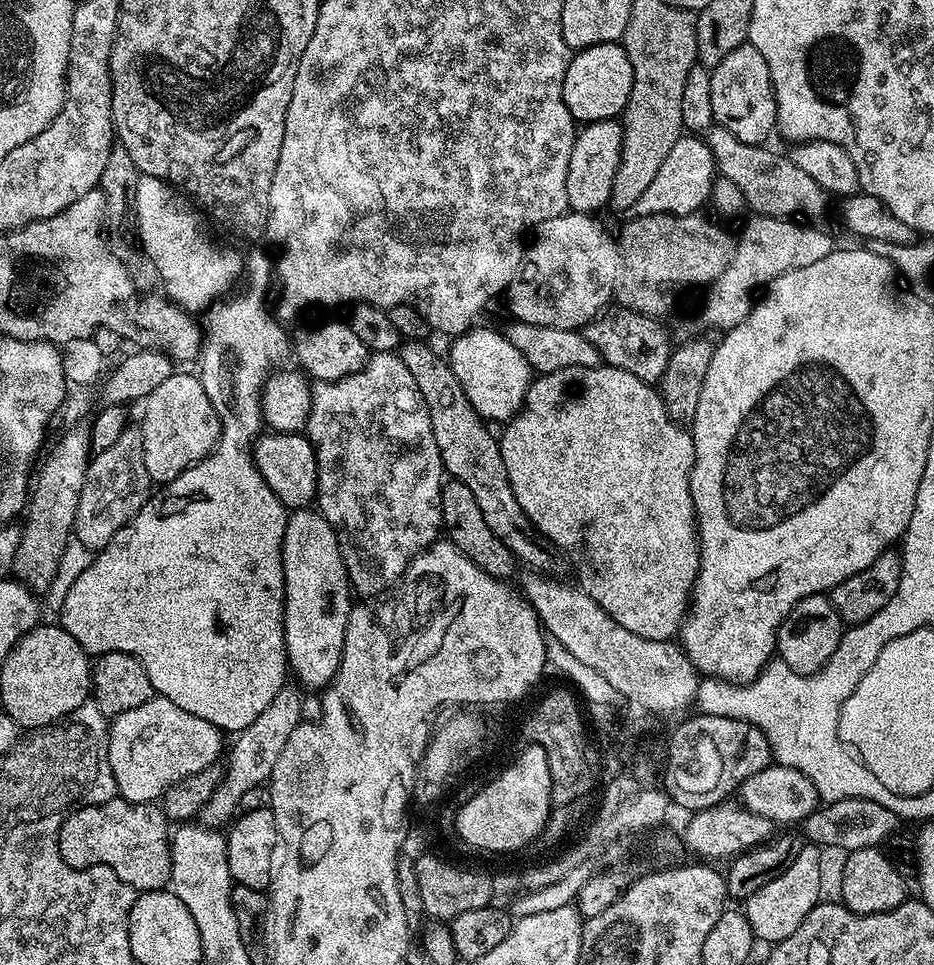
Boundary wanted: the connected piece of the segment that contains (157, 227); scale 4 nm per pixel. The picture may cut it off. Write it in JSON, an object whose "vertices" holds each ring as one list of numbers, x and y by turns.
{"vertices":[[141,175,131,193,130,204,134,214,136,210,136,228,140,231,139,247,157,264,157,274,162,281,162,288,165,288,163,291,171,303,193,314,200,314,207,304,214,303,239,278,244,268,243,258,234,249,223,248,208,237,207,230,200,225,201,213,194,207,193,201,181,195,168,181]]}

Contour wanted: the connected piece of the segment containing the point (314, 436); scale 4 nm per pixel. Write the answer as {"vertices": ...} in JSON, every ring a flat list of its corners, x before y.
{"vertices":[[378,352,369,355,368,363,364,365,363,372,355,372,346,378,338,378,337,380,313,383,312,409,308,415,306,435,316,452,318,511,324,515,326,522,330,522,330,526,336,531,336,537,340,543,340,553,348,571,348,583,357,597,383,597,385,593,395,589,396,585,399,584,400,579,404,576,404,571,408,569,408,564,420,552,425,552,427,548,441,539,444,527,442,494,446,483,446,473,442,462,442,454,438,450,438,442,434,442,434,430,430,426,428,407,418,390,418,382,414,382,414,377,410,374,410,370,406,370,406,362,402,362,396,352]]}

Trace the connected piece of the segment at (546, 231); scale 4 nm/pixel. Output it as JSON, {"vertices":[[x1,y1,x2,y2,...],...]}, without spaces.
{"vertices":[[571,210,558,218,550,218,536,225,536,241,527,245,524,260,506,289,508,308,522,324,534,326,558,326,559,328,583,329,609,307,620,279,622,261,619,243,591,215]]}

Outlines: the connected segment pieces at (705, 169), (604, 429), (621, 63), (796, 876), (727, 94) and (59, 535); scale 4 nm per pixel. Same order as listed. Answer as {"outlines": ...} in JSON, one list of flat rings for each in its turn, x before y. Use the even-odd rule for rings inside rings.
{"outlines":[[[682,134,678,142,674,142,673,149,662,162,658,173,654,174,645,193,635,203,633,213,636,216,649,216,668,212,672,216,686,216,697,212,703,203,705,205,709,201,715,177,715,160,707,141,694,134]],[[601,362,597,368,567,368,537,375,532,381,524,407,503,428,504,434,502,432,498,439,502,462,506,462,506,472,510,474,514,496,518,498,518,504,530,518,537,533,576,563,579,587,590,594,590,598,594,598,594,602,598,602,598,606,602,606,602,610,606,610,606,614,610,614,610,618,614,618,618,626,626,626,630,634,638,634,651,640,671,641,679,633,690,611,692,588,700,569,700,533,696,527,696,507,690,490,692,468,696,465,696,447,691,431,672,419,663,398,653,385,642,382,642,378,634,378,634,374,614,368,607,362]],[[616,42,595,44,579,49,568,63,566,78,562,82,562,98,573,120,593,124,595,120,619,117,628,105,631,89,632,67,623,47]],[[816,846,801,847,796,857,789,862,787,868,780,871,778,878,766,882,762,890,750,894,748,900,743,901,744,917,750,922,757,941,769,940,769,945,775,946,780,941,790,938,798,926,810,914,810,910,821,899,820,896,820,852]],[[745,43,738,46,738,50,730,50,718,66,711,69,712,77,710,78,710,100,713,103,713,118,719,127,730,130,734,138,742,138,742,142,747,144,763,145,764,140,771,132,777,131,776,126,776,95,774,86,770,78,770,66,766,66,766,58,758,54,758,50,753,44]],[[76,422,68,428,53,446,52,457,41,470,39,467,38,475,31,485,18,550,12,559,15,579,27,584,37,594,47,593,50,582,54,582,54,574,58,574,62,550,66,550,69,540,73,539,78,502,86,482,88,462,94,455,91,427,87,423]]]}

